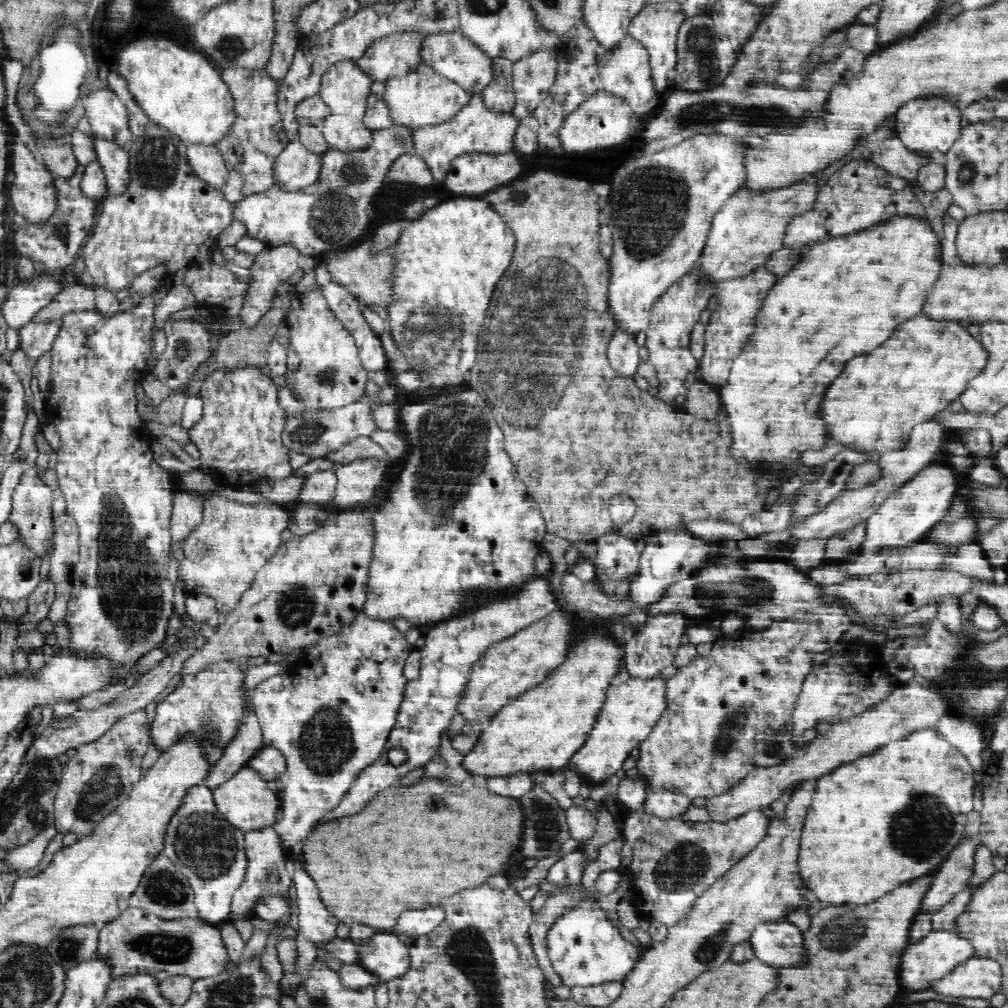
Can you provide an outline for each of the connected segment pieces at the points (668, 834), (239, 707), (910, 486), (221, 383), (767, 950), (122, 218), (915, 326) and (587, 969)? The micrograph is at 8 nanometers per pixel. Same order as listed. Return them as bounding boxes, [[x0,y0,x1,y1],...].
[[620,810,769,928],[151,661,246,751],[861,462,961,554],[190,366,296,484],[751,921,809,968],[82,124,253,308],[820,318,986,452],[546,892,642,987]]

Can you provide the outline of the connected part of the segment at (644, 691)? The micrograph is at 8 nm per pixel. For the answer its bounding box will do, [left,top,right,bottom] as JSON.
[564,676,666,781]

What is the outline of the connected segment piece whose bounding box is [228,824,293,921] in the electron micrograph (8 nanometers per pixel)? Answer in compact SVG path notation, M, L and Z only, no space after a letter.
M274 824L264 828L252 830L245 834L245 847L249 860L246 878L243 885L233 893L231 898L228 920L242 920L254 915L256 905L263 899L276 892L284 892L292 887L292 876L286 868L286 858L291 854L288 848L283 845L279 832Z

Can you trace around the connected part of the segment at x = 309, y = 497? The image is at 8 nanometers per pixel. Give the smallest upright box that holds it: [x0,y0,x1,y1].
[298,471,336,507]

